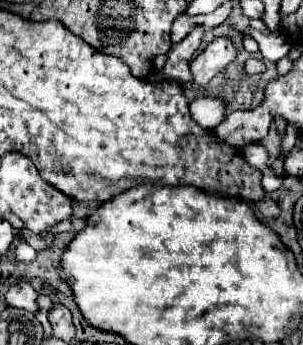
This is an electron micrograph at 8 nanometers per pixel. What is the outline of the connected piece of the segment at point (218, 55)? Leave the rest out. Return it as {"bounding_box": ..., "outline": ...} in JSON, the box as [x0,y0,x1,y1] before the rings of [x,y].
{"bounding_box":[190,37,237,85],"outline":[[[215,37],[204,51],[190,64],[193,81],[197,85],[207,85],[219,71],[223,71],[237,57],[237,45],[231,37]]]}

